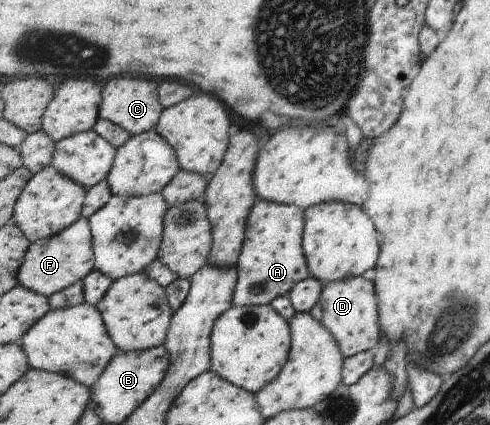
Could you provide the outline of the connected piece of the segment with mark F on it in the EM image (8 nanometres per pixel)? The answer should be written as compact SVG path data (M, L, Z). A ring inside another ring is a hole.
M82 217L69 229L54 237L31 243L19 273L19 285L50 298L84 281L94 270L95 256L91 224L88 218Z

